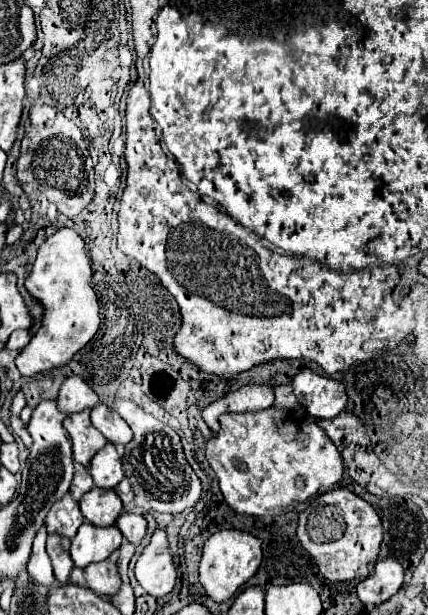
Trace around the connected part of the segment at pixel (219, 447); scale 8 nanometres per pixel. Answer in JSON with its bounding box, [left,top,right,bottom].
[205,406,343,516]

